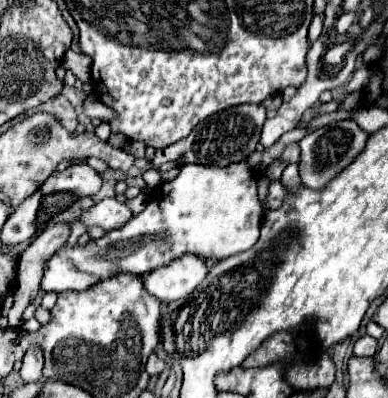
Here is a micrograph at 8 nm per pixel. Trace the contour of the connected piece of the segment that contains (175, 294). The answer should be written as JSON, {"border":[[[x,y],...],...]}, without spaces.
{"border":[[[184,253],[168,265],[154,269],[144,277],[144,287],[150,295],[168,303],[188,297],[208,275],[208,265],[200,255]]]}

